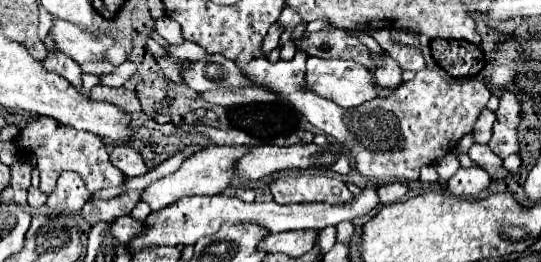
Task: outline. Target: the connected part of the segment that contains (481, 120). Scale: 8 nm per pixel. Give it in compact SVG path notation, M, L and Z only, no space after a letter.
M484 109L482 113L480 113L480 117L478 117L478 121L476 121L476 125L474 125L474 139L476 139L476 143L488 143L490 141L490 137L492 137L492 125L494 125L494 113L492 111L488 111L488 109Z

